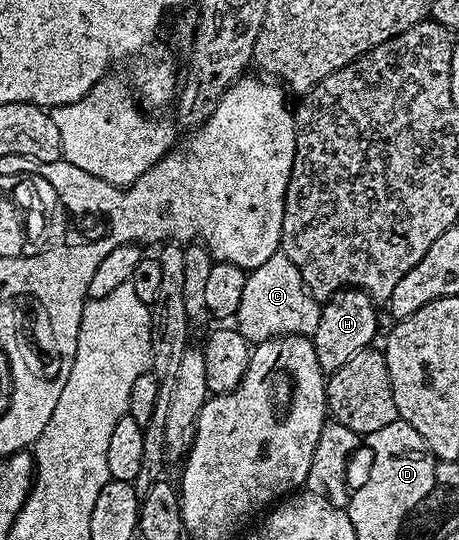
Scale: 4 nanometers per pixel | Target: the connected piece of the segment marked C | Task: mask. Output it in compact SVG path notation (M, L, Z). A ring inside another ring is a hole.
M283 254L267 257L263 265L252 268L247 274L247 286L243 289L243 301L235 316L235 326L243 338L256 345L280 335L304 335L312 337L319 329L322 304L312 299L309 290L299 277L299 269Z

